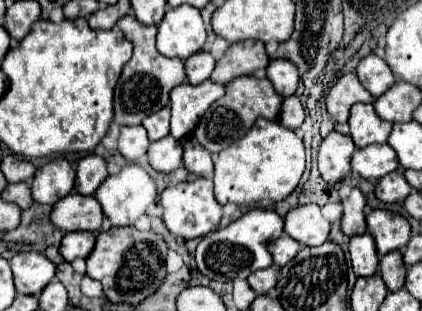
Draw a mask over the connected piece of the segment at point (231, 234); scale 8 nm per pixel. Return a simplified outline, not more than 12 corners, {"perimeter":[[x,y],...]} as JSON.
{"perimeter":[[249,210],[207,234],[195,256],[209,280],[269,268],[283,234],[275,210]]}

